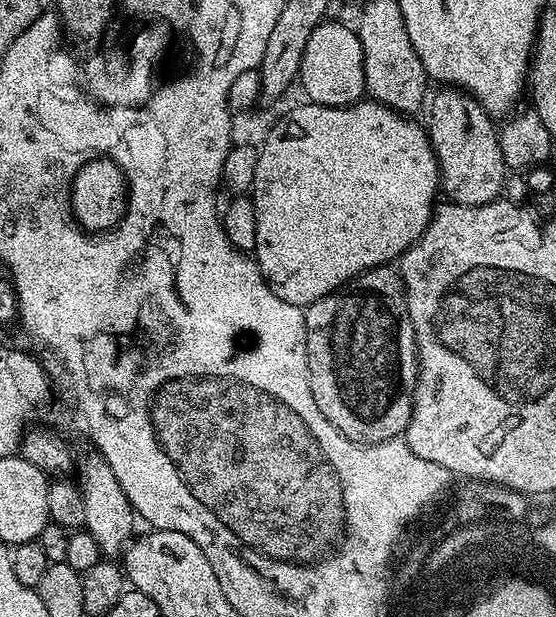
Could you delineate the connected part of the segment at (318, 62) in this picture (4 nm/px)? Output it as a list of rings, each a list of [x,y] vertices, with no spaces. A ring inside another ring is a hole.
[[[325,19],[321,24],[315,28],[313,33],[309,35],[309,41],[305,43],[305,55],[301,55],[301,67],[299,68],[299,75],[297,78],[298,88],[303,88],[303,93],[308,102],[316,105],[353,105],[356,101],[360,100],[365,93],[365,67],[363,66],[363,52],[361,51],[361,39],[358,32],[354,28],[351,29],[347,25],[342,25],[339,21],[331,21],[331,19]]]

